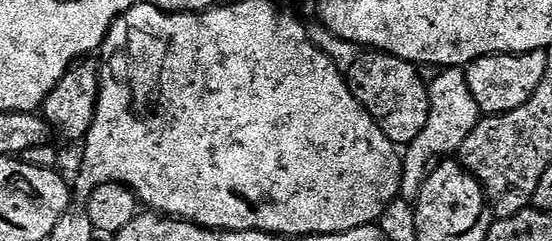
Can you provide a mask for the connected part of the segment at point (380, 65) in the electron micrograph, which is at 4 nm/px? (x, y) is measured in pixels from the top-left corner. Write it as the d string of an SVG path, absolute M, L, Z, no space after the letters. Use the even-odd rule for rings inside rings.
M365 50L346 69L348 87L356 101L382 129L382 133L394 145L407 145L426 129L426 117L430 117L428 83L419 75L417 64L408 63L384 51Z

